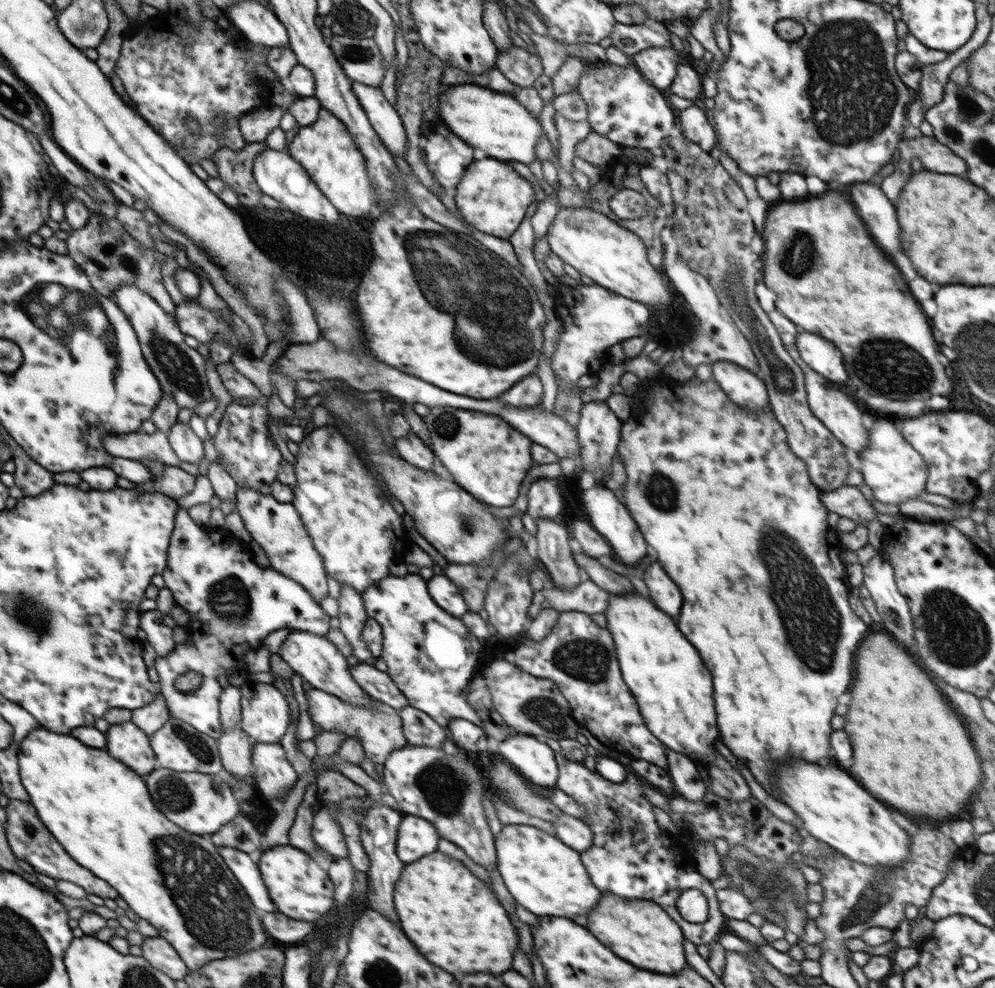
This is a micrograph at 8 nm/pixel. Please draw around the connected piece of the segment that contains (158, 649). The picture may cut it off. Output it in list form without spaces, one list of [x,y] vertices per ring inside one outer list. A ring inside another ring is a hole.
[[[158,609],[144,611],[142,627],[147,634],[146,643],[151,647],[157,657],[170,655],[175,649],[174,629],[162,623]]]

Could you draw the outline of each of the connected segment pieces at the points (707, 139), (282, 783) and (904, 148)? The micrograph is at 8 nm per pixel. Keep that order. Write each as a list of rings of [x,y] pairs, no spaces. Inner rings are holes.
[[[694,104],[681,110],[678,120],[682,123],[684,136],[699,144],[704,152],[709,153],[715,147],[716,134],[706,117],[706,109],[700,109]]]
[[[255,743],[252,764],[253,784],[259,795],[268,803],[280,806],[299,779],[281,744]],[[279,795],[283,795],[282,801],[277,799]]]
[[[922,135],[913,139],[902,138],[897,144],[900,152],[900,162],[910,161],[914,156],[920,158],[924,168],[938,174],[952,174],[964,177],[967,174],[967,164],[955,152],[934,137]]]

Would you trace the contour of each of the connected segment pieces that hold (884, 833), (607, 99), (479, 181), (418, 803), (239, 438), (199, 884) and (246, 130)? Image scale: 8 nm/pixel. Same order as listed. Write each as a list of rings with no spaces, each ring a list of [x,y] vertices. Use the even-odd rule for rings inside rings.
[[[796,760],[788,762],[788,766],[782,764],[776,772],[776,778],[778,778],[779,798],[800,819],[800,827],[808,830],[814,838],[830,845],[849,859],[870,867],[898,868],[905,865],[910,854],[909,834],[890,818],[888,810],[878,800],[874,800],[864,788],[860,788],[860,784],[846,772],[842,772],[836,766],[818,766],[806,764],[804,760]]]
[[[604,63],[579,78],[577,92],[586,103],[591,130],[620,146],[637,149],[660,147],[663,140],[676,131],[667,93],[652,86],[635,65],[623,67]]]
[[[492,157],[474,159],[474,162],[466,167],[461,178],[453,193],[456,206],[464,221],[484,234],[509,240],[533,210],[533,186],[517,173],[508,161]]]
[[[409,745],[394,750],[386,759],[382,768],[383,780],[392,798],[398,802],[403,815],[418,816],[436,827],[440,837],[450,840],[480,866],[490,870],[496,864],[495,839],[492,836],[487,819],[480,804],[480,796],[486,793],[482,784],[482,774],[468,760],[462,762],[460,756],[449,756],[443,748]]]
[[[231,361],[219,364],[216,369],[222,384],[233,397],[241,395],[254,397],[252,405],[242,405],[232,401],[226,407],[224,416],[219,423],[218,432],[212,439],[218,456],[217,460],[240,488],[251,488],[262,494],[269,494],[272,482],[277,479],[278,469],[282,462],[282,454],[268,430],[267,423],[270,413],[266,409],[266,402],[269,397],[262,395],[250,379],[236,371]]]
[[[42,726],[23,741],[18,758],[24,788],[43,824],[54,834],[55,839],[84,868],[91,869],[97,877],[117,889],[119,896],[140,918],[155,926],[159,936],[176,949],[190,971],[198,971],[208,962],[222,958],[236,958],[260,948],[268,940],[248,894],[222,862],[210,837],[184,832],[162,812],[158,812],[143,777],[130,765],[112,757],[106,749],[91,748],[79,738]],[[192,892],[196,892],[200,900],[192,900]]]
[[[277,105],[265,106],[244,116],[240,128],[248,142],[265,142],[270,132],[279,127],[280,119],[284,113],[285,109]]]

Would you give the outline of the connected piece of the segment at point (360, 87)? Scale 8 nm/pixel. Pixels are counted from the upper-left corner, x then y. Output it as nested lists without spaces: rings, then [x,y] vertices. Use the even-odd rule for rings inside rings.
[[[351,81],[353,91],[363,104],[370,124],[385,147],[396,156],[405,156],[407,134],[398,111],[390,105],[379,87]]]

